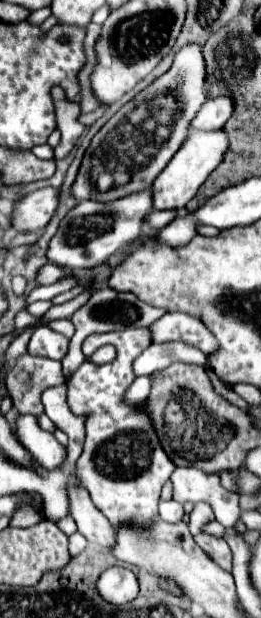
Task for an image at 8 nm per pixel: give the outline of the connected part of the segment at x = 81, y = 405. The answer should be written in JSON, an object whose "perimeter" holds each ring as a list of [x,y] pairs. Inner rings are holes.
{"perimeter":[[[125,329],[125,331],[91,335],[83,343],[85,363],[67,381],[67,403],[71,411],[85,415],[87,437],[83,453],[77,459],[77,475],[81,479],[81,485],[89,491],[87,493],[85,489],[73,485],[69,487],[71,515],[77,521],[79,533],[101,551],[111,551],[115,547],[117,543],[115,527],[117,529],[123,525],[147,527],[151,521],[157,519],[159,515],[157,503],[161,487],[175,471],[171,459],[165,455],[165,451],[161,451],[161,445],[157,443],[157,433],[153,431],[149,419],[141,415],[139,407],[129,407],[123,405],[121,401],[125,389],[135,379],[131,363],[147,347],[149,347],[147,329]],[[107,343],[117,347],[117,359],[107,365],[91,363],[91,355],[101,345]]]}

